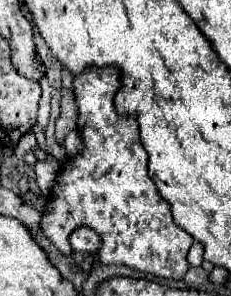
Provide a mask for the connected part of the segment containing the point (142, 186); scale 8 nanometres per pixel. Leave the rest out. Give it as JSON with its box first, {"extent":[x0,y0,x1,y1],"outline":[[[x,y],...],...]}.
{"extent":[41,68,193,280],"outline":[[[89,68],[83,74],[79,74],[73,84],[75,84],[75,100],[79,106],[77,128],[85,140],[85,150],[81,156],[67,158],[67,162],[61,166],[55,178],[55,184],[47,202],[47,212],[41,216],[41,226],[45,230],[45,236],[63,254],[71,254],[69,234],[77,226],[89,224],[101,236],[98,256],[102,264],[131,266],[135,270],[151,272],[161,278],[181,280],[189,270],[187,252],[193,244],[193,238],[173,222],[169,202],[159,194],[157,186],[147,174],[147,152],[139,140],[137,120],[133,116],[123,118],[113,108],[113,98],[119,88],[119,72],[113,68],[99,68],[99,70]]]}

